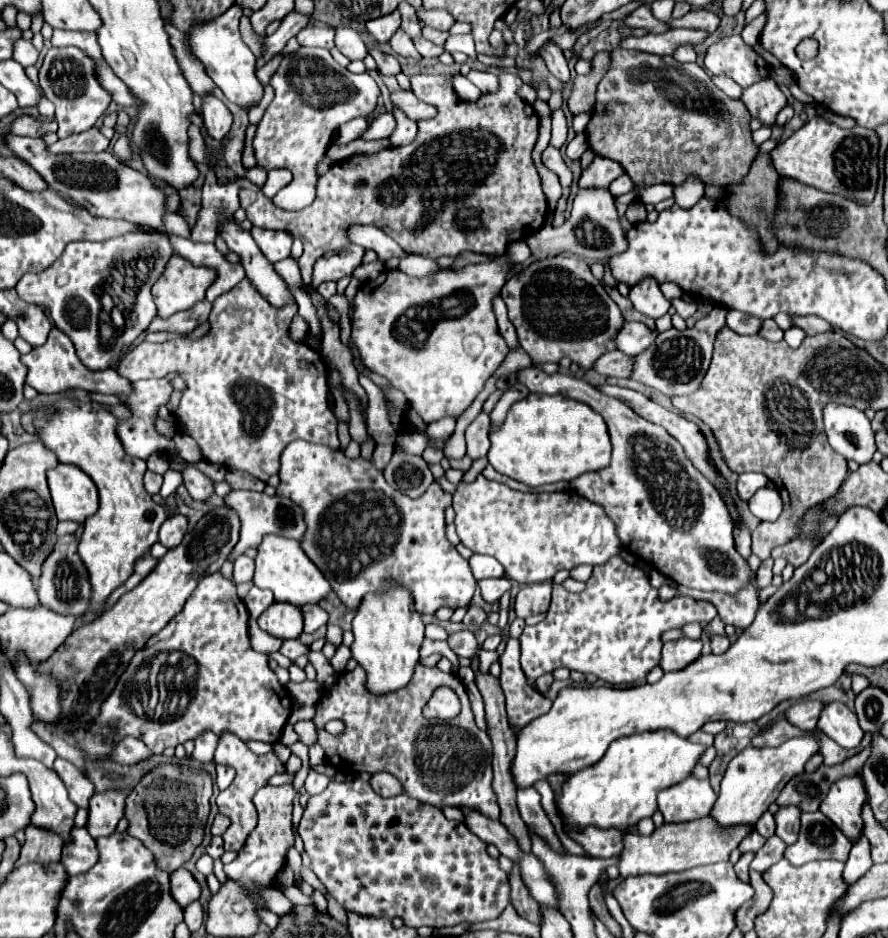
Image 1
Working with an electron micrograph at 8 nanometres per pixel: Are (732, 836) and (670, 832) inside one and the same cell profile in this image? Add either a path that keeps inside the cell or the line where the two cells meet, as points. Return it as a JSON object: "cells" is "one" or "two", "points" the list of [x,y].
{"cells":"one","points":[[701,835]]}

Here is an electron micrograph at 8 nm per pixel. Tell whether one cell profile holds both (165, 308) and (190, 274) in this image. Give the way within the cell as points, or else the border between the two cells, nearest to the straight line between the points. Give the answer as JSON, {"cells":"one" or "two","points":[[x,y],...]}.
{"cells":"one","points":[[174,287]]}

